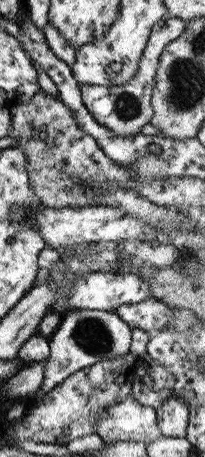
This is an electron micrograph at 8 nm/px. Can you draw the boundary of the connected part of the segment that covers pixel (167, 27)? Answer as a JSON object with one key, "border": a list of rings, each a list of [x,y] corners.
{"border":[[[163,17],[153,25],[147,45],[141,57],[141,65],[131,82],[120,86],[83,85],[80,90],[83,102],[92,118],[103,127],[110,129],[119,137],[141,134],[144,125],[152,120],[154,109],[152,106],[152,93],[156,84],[156,71],[161,59],[161,53],[170,41],[177,39],[183,33],[186,21],[178,17]]]}

